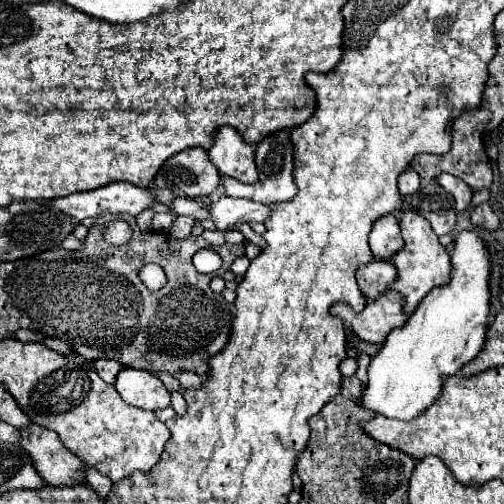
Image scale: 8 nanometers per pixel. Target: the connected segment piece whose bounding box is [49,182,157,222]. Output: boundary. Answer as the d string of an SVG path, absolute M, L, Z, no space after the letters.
M113 182L101 186L97 190L69 194L65 198L57 198L49 202L55 210L61 210L79 222L85 218L95 218L101 214L125 214L139 216L143 210L155 204L153 188L139 188L127 182Z

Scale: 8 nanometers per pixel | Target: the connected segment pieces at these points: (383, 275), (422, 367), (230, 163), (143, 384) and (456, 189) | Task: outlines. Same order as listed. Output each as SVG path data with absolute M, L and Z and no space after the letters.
M373 260L371 264L361 266L357 270L359 288L363 290L365 298L369 298L369 300L377 300L381 294L385 294L389 290L389 282L393 282L393 278L397 278L397 268L391 262Z
M463 230L455 238L451 262L451 280L441 288L433 288L411 314L409 322L393 330L383 348L373 356L367 388L361 396L365 410L385 418L413 420L433 404L429 390L439 388L445 376L455 376L481 352L491 314L491 260L487 244L475 230Z
M231 126L219 128L215 144L209 150L209 160L221 176L231 176L245 184L257 182L255 148L245 144L239 132Z
M131 368L121 370L117 374L115 388L121 394L121 398L135 408L155 412L167 408L171 402L163 382L155 374L149 374L145 370L131 370Z
M441 174L437 178L437 182L455 198L455 210L461 214L469 208L471 204L471 196L473 196L473 190L459 178L451 176L451 174Z

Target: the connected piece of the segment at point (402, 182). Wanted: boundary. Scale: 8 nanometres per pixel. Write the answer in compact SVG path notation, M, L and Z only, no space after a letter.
M411 166L399 176L399 190L403 196L415 194L419 190L419 176L415 174L415 170Z

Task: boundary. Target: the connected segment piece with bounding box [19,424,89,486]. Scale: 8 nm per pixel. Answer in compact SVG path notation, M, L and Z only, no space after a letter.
M37 424L21 430L21 448L33 458L37 472L51 486L75 486L85 482L87 464L59 442L59 436Z

